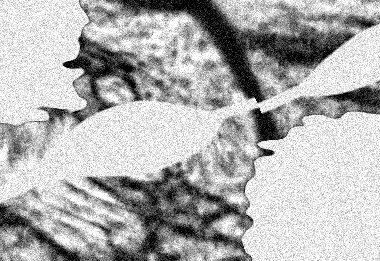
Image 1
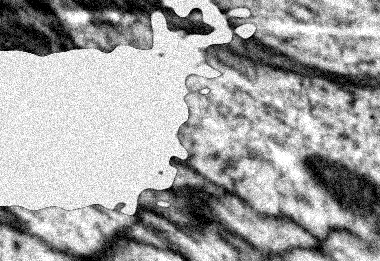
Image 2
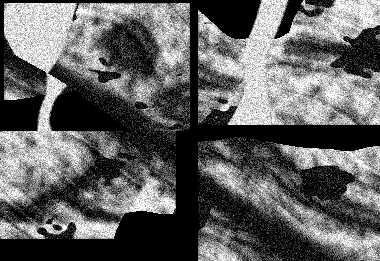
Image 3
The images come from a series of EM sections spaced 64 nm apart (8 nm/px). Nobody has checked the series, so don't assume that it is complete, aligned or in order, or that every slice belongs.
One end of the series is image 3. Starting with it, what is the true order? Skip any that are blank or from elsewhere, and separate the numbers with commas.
3, 1, 2

